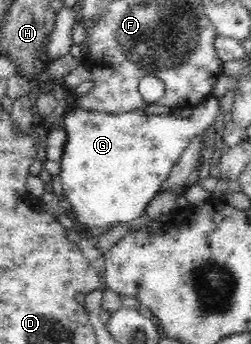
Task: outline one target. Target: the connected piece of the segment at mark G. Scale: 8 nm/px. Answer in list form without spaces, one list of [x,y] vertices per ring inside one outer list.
[[[211,94],[199,101],[189,118],[175,118],[172,114],[144,114],[140,112],[87,112],[79,107],[67,116],[64,115],[64,130],[67,142],[64,144],[60,158],[61,172],[58,174],[62,182],[64,196],[74,210],[72,216],[78,226],[91,235],[100,236],[109,231],[113,222],[131,222],[144,215],[147,205],[161,191],[161,185],[176,162],[187,150],[188,144],[195,136],[204,135],[219,115],[219,101]]]

